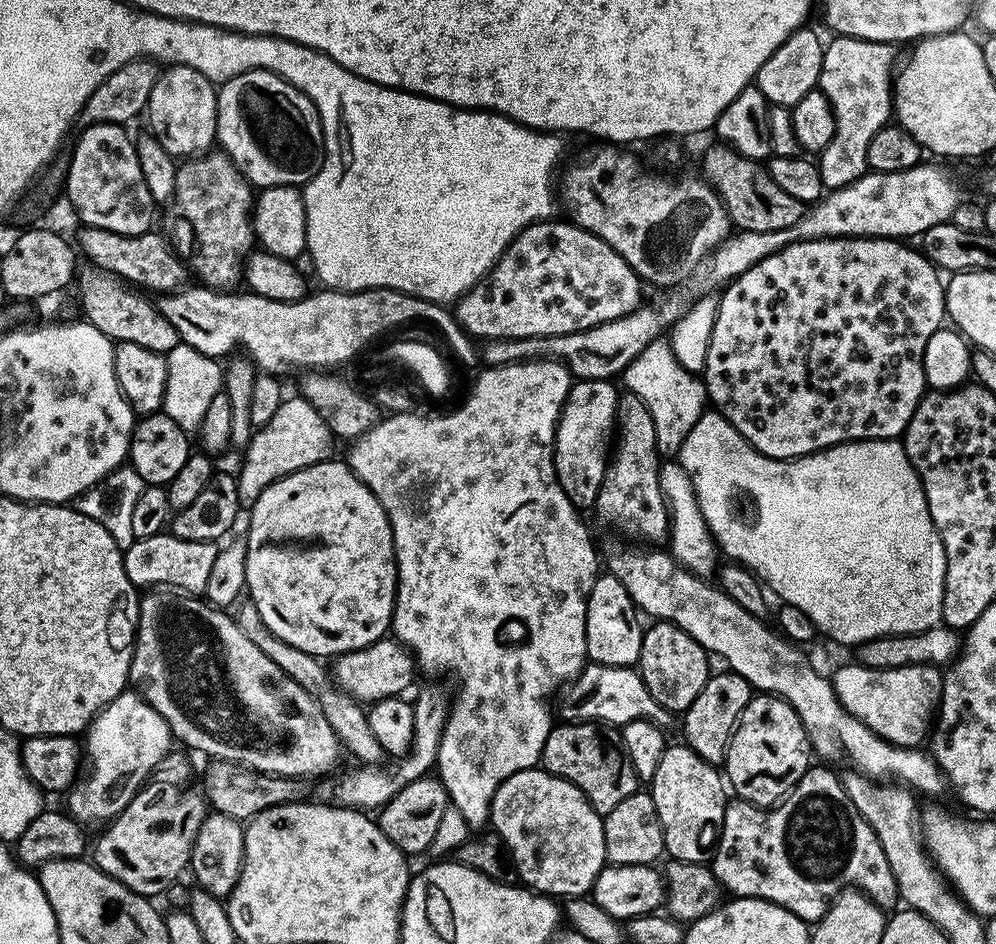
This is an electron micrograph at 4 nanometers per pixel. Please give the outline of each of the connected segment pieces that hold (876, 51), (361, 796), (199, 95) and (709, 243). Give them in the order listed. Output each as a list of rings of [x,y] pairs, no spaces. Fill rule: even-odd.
[[[836,36],[832,38],[832,41],[829,39],[825,43],[818,88],[819,91],[826,94],[826,98],[830,98],[836,119],[834,138],[830,138],[830,142],[818,156],[825,189],[845,188],[869,171],[868,147],[870,146],[870,138],[874,138],[874,134],[878,134],[878,130],[889,123],[894,116],[894,69],[898,64],[896,52],[898,52],[897,45],[866,42],[862,38],[850,38],[849,36]]]
[[[432,684],[417,694],[412,704],[414,710],[414,738],[410,750],[405,756],[399,757],[396,772],[391,772],[385,766],[373,770],[368,766],[356,766],[353,772],[348,772],[336,784],[337,805],[354,808],[357,810],[379,810],[394,798],[410,782],[420,780],[429,775],[436,768],[436,755],[438,746],[442,742],[444,727],[448,721],[448,710],[450,707],[450,692],[438,685]]]
[[[185,64],[169,65],[157,75],[146,109],[147,131],[173,158],[202,156],[217,143],[217,85]]]
[[[600,146],[604,148],[592,148],[589,152],[584,152],[568,169],[564,172],[564,181],[559,181],[558,196],[564,204],[568,207],[571,223],[576,224],[580,228],[585,228],[587,232],[593,232],[598,238],[602,238],[611,248],[618,254],[622,254],[622,258],[630,267],[636,271],[637,276],[641,281],[652,284],[661,284],[662,287],[668,288],[671,284],[680,284],[683,280],[688,280],[696,272],[696,267],[703,265],[708,257],[712,254],[712,249],[724,243],[728,239],[730,233],[733,231],[734,225],[728,218],[728,211],[726,206],[720,200],[718,193],[708,185],[707,180],[696,176],[680,176],[677,180],[671,180],[668,176],[659,176],[656,172],[647,172],[644,169],[644,164],[635,156],[634,153],[628,152],[632,150],[625,150],[620,146]]]

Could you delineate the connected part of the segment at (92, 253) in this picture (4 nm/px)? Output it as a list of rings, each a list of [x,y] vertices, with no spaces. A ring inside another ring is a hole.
[[[81,227],[80,244],[81,253],[88,255],[88,260],[102,272],[112,272],[121,280],[135,286],[140,290],[149,290],[155,294],[175,292],[187,285],[190,280],[190,269],[181,260],[180,255],[172,249],[171,244],[159,231],[149,230],[137,236],[114,234],[110,230],[101,228]]]

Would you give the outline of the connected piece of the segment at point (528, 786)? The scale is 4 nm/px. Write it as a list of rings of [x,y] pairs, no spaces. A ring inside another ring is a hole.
[[[539,767],[527,768],[524,772],[514,774],[498,786],[492,799],[490,828],[506,849],[511,863],[512,860],[516,863],[519,883],[537,894],[553,898],[587,897],[598,874],[606,867],[603,815],[594,810],[594,806],[584,797],[582,790],[578,790],[578,786]]]

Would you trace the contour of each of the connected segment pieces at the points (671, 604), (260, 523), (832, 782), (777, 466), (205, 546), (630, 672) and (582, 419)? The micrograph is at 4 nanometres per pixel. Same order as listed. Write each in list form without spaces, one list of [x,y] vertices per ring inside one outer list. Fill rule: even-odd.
[[[620,548],[612,552],[606,560],[606,568],[613,576],[617,576],[626,586],[630,598],[636,603],[637,609],[645,617],[655,618],[665,624],[673,624],[682,629],[694,642],[703,646],[705,652],[713,657],[724,656],[724,660],[731,671],[738,673],[746,682],[752,685],[753,689],[764,694],[779,696],[781,700],[793,708],[798,714],[804,729],[808,731],[808,740],[812,744],[813,753],[820,756],[821,761],[840,760],[848,755],[848,760],[853,769],[869,776],[877,782],[895,782],[900,786],[907,786],[913,793],[925,792],[928,796],[936,796],[940,791],[945,791],[946,781],[944,773],[941,772],[935,760],[927,751],[920,748],[900,748],[891,744],[889,740],[883,740],[874,730],[870,730],[861,720],[854,718],[842,706],[842,702],[836,697],[836,691],[832,689],[831,679],[822,673],[816,672],[816,668],[804,657],[805,649],[785,640],[779,631],[773,630],[765,621],[760,620],[754,614],[750,614],[734,598],[724,593],[724,589],[715,583],[709,582],[705,577],[689,572],[684,565],[676,561],[676,557],[664,550],[648,550],[652,552],[639,552],[636,548]]]
[[[343,459],[324,460],[309,468],[303,468],[275,480],[250,506],[252,517],[248,520],[248,537],[246,543],[246,596],[258,610],[265,626],[282,642],[290,642],[290,646],[298,646],[298,650],[306,650],[306,654],[321,658],[335,658],[342,652],[353,652],[373,644],[375,640],[385,639],[392,626],[392,611],[396,605],[396,551],[392,541],[390,522],[386,518],[386,510],[374,498],[372,491],[355,476]]]
[[[820,766],[824,768],[809,767],[806,774],[802,774],[802,778],[794,785],[787,796],[775,806],[759,808],[756,804],[751,804],[739,798],[729,799],[728,804],[724,807],[724,825],[720,831],[720,838],[716,841],[716,851],[710,861],[712,873],[718,878],[721,889],[725,893],[731,894],[733,897],[752,896],[755,900],[769,900],[778,906],[782,906],[786,910],[790,910],[790,914],[794,914],[798,919],[805,922],[815,922],[823,918],[826,910],[830,907],[833,900],[836,899],[838,893],[845,890],[859,890],[865,896],[874,901],[879,908],[892,910],[897,907],[900,900],[900,891],[898,890],[898,882],[894,882],[894,870],[890,870],[890,862],[886,862],[886,854],[882,854],[882,846],[878,842],[878,838],[874,834],[874,830],[870,830],[870,826],[862,818],[862,814],[858,814],[858,810],[854,806],[854,802],[850,802],[850,798],[844,789],[844,781],[839,775],[835,776],[831,772],[831,767]]]
[[[705,410],[695,422],[693,428],[682,442],[678,462],[688,471],[692,479],[694,494],[698,498],[698,506],[702,510],[704,520],[718,545],[729,561],[739,562],[745,568],[752,569],[769,589],[772,588],[781,597],[783,603],[798,606],[810,622],[814,622],[817,633],[821,637],[829,636],[836,644],[853,644],[859,646],[879,636],[897,636],[898,634],[914,634],[937,627],[942,621],[942,596],[946,582],[946,550],[942,546],[942,538],[930,518],[930,510],[926,506],[926,494],[910,458],[906,458],[906,450],[899,439],[895,440],[851,440],[848,444],[835,444],[833,448],[824,448],[809,456],[799,456],[793,460],[771,460],[763,456],[757,448],[749,444],[747,438],[736,430],[721,412]],[[740,488],[752,499],[756,507],[756,521],[752,525],[740,521],[740,512],[736,509],[735,496]]]
[[[171,534],[135,539],[129,548],[123,549],[124,569],[128,581],[140,590],[167,586],[185,594],[200,594],[206,586],[206,578],[210,578],[217,551],[217,545],[213,542],[186,542]]]
[[[585,663],[582,671],[563,689],[559,700],[558,716],[564,722],[599,722],[605,726],[623,726],[635,720],[650,720],[653,724],[664,726],[670,720],[670,713],[656,701],[650,690],[646,690],[646,682],[635,667]]]
[[[576,380],[564,407],[560,409],[560,420],[556,423],[556,443],[554,455],[556,457],[556,477],[562,486],[562,490],[575,504],[577,509],[591,509],[596,503],[596,496],[600,493],[600,487],[604,481],[604,472],[610,463],[610,445],[614,440],[616,428],[616,401],[618,388],[615,388],[612,380]]]

